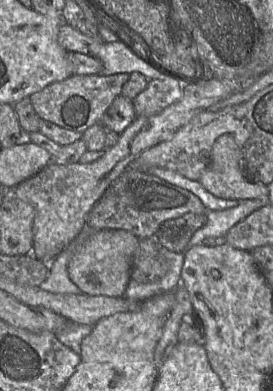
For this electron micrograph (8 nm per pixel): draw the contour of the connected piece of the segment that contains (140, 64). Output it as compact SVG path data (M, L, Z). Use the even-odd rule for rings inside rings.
M121 41L103 43L96 58L102 62L101 75L110 76L119 73L138 72L151 79L165 79L167 76L151 67L139 54Z

